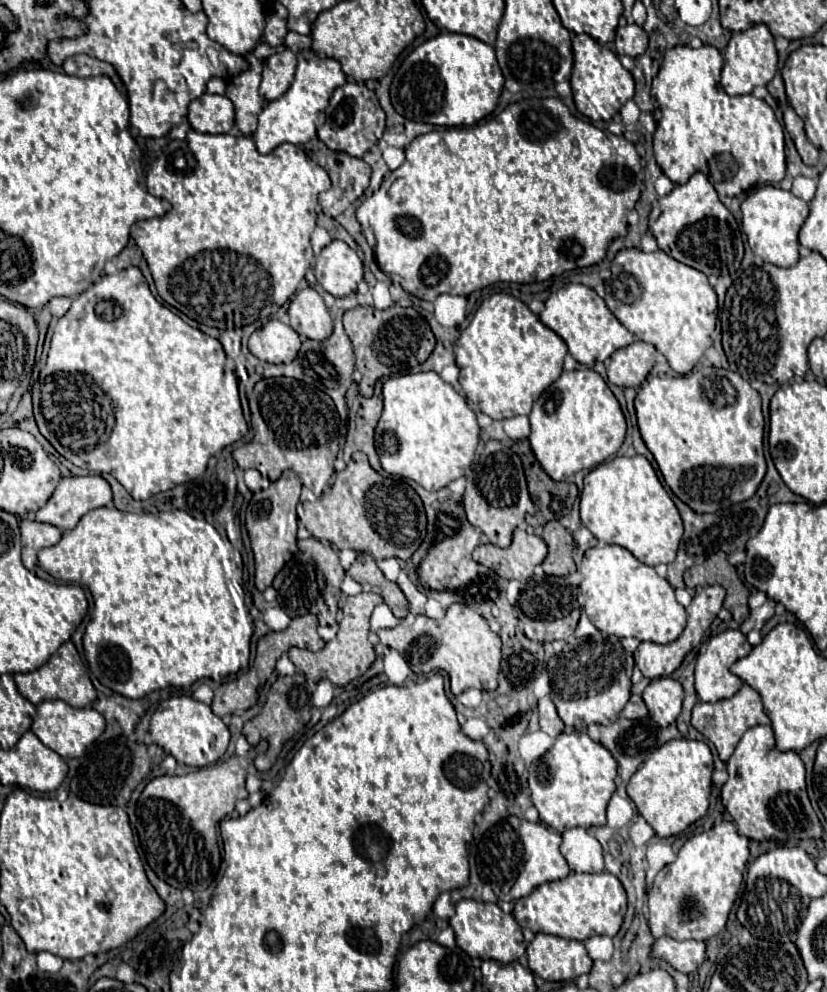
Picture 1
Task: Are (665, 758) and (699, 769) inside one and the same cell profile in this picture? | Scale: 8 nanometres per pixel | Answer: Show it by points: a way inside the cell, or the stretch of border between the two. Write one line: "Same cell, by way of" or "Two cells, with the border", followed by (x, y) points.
Same cell, by way of (689, 763), (695, 770)

